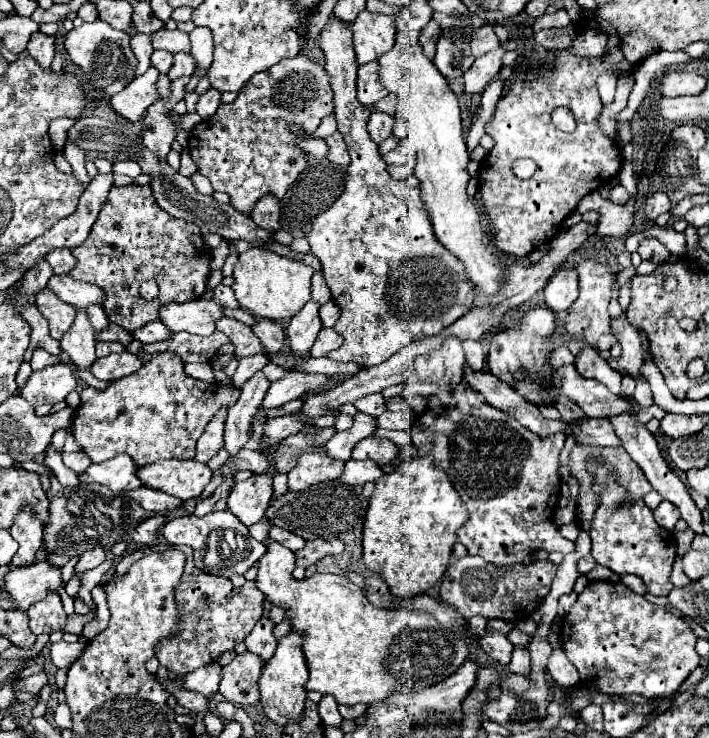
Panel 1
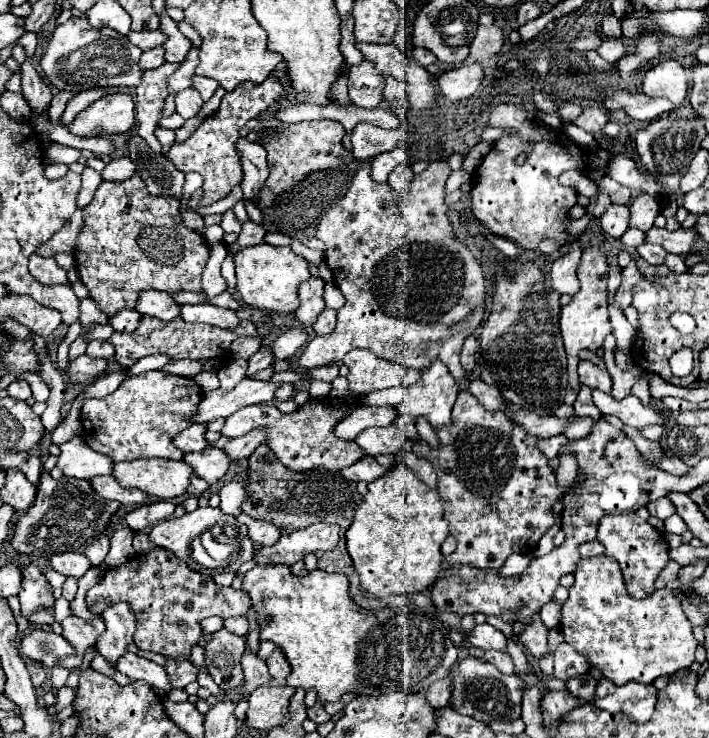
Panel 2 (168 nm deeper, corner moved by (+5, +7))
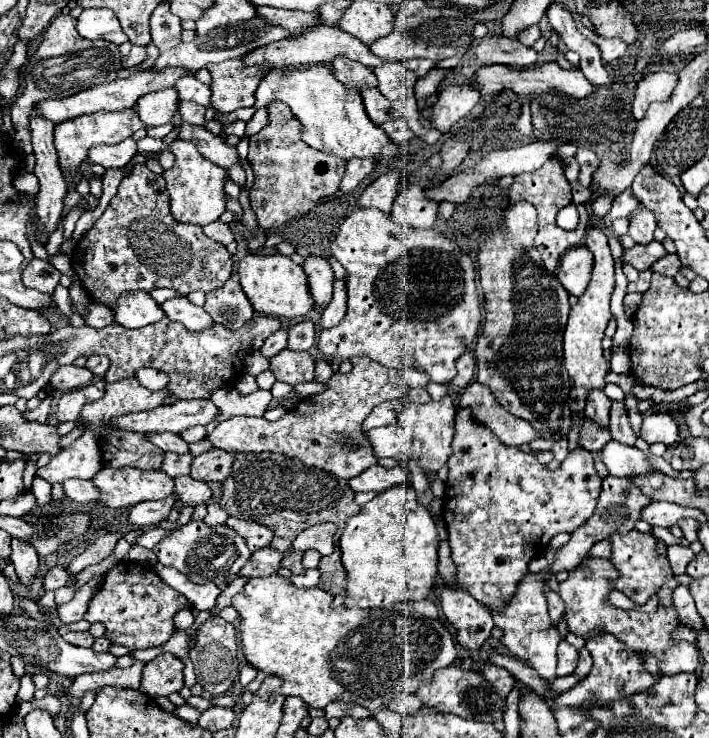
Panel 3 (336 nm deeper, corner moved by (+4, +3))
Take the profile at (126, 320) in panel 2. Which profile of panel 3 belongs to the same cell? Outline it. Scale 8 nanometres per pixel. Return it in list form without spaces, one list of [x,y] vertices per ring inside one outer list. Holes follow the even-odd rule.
[[[93,300],[87,306],[87,314],[83,316],[87,326],[95,326],[95,328],[105,328],[109,324],[113,324],[111,318],[111,308],[103,308],[101,304],[93,304]]]

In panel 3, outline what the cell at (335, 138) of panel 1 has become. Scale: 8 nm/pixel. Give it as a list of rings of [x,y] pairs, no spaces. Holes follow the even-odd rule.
[[[283,102],[267,106],[269,124],[249,138],[249,164],[255,180],[249,188],[251,208],[263,230],[275,230],[287,221],[310,212],[321,198],[329,198],[339,190],[345,174],[345,162],[325,152],[309,148],[301,138],[301,124]]]

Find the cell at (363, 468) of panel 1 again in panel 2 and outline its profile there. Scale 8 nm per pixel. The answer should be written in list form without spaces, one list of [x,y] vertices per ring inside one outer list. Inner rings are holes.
[[[364,456],[364,458],[360,458],[356,464],[340,470],[340,474],[342,474],[346,480],[354,480],[354,482],[360,482],[360,480],[372,482],[372,480],[380,478],[384,472],[386,472],[386,468],[380,466],[380,464],[378,464],[374,458],[370,458],[370,456]]]

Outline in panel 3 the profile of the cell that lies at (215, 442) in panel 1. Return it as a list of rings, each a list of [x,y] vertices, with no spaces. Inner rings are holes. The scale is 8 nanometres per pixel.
[[[153,432],[153,434],[145,434],[145,436],[147,436],[147,440],[151,440],[151,444],[161,448],[163,452],[175,452],[175,454],[187,454],[189,452],[189,444],[185,440],[181,440],[179,434]]]

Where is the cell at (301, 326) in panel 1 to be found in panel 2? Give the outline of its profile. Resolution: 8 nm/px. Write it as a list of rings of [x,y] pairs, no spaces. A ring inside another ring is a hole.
[[[310,278],[308,282],[304,282],[300,286],[300,290],[298,290],[300,308],[294,312],[294,316],[300,324],[312,326],[314,320],[318,318],[318,314],[324,310],[322,292],[324,292],[324,282],[320,278]]]

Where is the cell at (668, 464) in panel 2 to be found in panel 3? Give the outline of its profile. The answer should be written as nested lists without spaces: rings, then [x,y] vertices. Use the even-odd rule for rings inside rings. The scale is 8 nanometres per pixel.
[[[609,440],[601,448],[599,456],[611,476],[631,478],[635,474],[645,474],[647,470],[653,470],[649,458],[641,450],[631,448],[631,446],[623,446],[621,442],[615,442],[615,440]]]

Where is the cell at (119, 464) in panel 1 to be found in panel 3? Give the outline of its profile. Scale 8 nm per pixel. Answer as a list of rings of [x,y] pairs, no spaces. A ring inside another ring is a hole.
[[[85,430],[81,438],[71,442],[59,456],[51,458],[47,466],[37,468],[35,476],[47,480],[49,484],[55,484],[67,478],[91,480],[99,470],[101,470],[99,438],[95,436],[95,432]]]

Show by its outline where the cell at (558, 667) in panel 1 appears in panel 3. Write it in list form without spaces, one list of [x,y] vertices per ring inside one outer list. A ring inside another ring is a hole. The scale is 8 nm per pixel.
[[[561,640],[557,648],[557,676],[571,674],[577,668],[577,658],[577,648]]]

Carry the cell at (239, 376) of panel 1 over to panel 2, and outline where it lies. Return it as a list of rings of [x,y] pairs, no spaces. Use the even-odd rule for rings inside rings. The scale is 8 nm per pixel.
[[[298,328],[288,330],[288,332],[284,332],[282,336],[278,336],[278,338],[274,340],[272,348],[270,348],[274,360],[292,358],[292,356],[302,348],[302,344],[306,342],[306,338],[308,338],[308,334],[306,334],[304,330],[298,330]]]

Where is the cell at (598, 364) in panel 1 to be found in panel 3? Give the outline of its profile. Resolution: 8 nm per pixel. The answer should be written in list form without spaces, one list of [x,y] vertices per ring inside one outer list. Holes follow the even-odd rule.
[[[593,390],[589,392],[587,398],[587,408],[585,408],[585,416],[599,424],[599,426],[607,426],[609,424],[609,410],[611,410],[611,400],[603,394],[603,390]]]

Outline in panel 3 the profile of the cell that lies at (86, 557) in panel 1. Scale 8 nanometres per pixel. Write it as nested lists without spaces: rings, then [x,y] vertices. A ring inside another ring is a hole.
[[[55,566],[55,568],[51,568],[51,570],[45,574],[45,578],[43,578],[43,588],[45,588],[45,590],[57,590],[57,588],[65,586],[67,580],[69,580],[67,570]]]

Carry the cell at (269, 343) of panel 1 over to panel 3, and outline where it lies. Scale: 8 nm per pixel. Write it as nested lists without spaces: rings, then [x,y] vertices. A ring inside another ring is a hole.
[[[231,274],[231,278],[219,290],[209,292],[203,308],[207,314],[211,314],[215,324],[223,324],[231,330],[241,328],[253,316],[253,308],[247,296],[241,292],[237,274]]]

